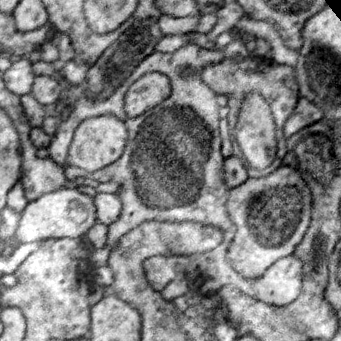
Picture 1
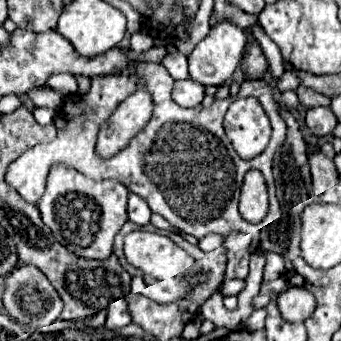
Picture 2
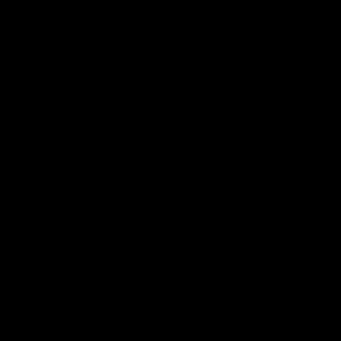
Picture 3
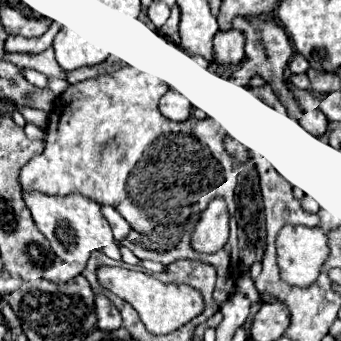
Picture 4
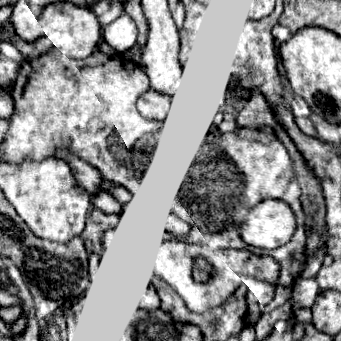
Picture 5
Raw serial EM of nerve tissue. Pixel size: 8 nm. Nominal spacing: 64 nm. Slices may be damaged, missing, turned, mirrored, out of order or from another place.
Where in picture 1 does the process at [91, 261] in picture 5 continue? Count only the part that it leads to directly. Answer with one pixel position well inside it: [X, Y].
[305, 113]

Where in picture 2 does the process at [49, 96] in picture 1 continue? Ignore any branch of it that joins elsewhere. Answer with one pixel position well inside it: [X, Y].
[320, 122]

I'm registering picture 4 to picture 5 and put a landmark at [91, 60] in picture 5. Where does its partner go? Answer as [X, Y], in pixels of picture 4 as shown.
[110, 64]

